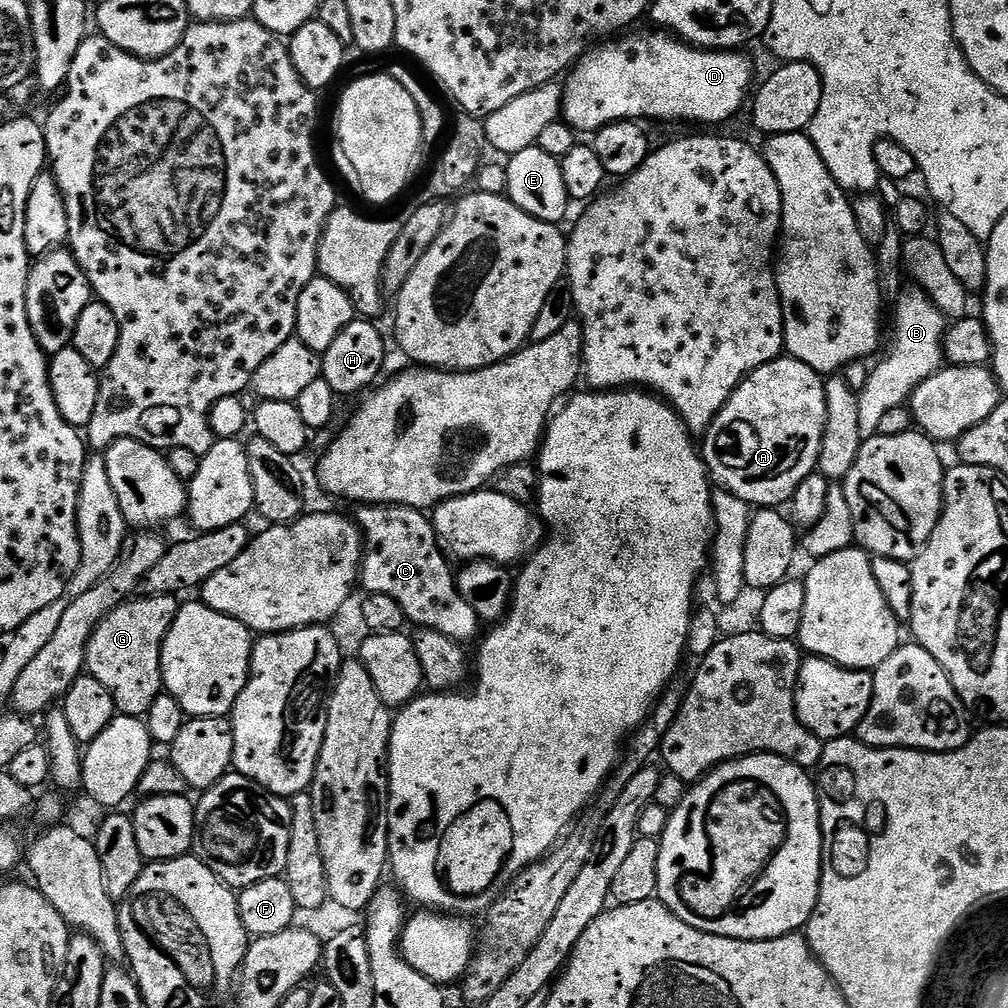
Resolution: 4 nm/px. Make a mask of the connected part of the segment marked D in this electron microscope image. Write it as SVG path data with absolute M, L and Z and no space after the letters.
M663 30L651 31L645 36L621 35L616 38L621 40L613 44L597 43L589 47L567 73L568 85L565 83L562 88L562 116L577 133L592 134L616 120L640 122L643 116L648 120L689 120L692 124L718 124L730 119L743 104L745 107L753 84L752 64L743 56L743 51L698 48Z

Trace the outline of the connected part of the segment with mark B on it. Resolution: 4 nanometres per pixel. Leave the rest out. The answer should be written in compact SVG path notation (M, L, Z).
M915 286L901 291L896 300L896 313L892 316L892 345L884 360L875 361L866 386L859 389L858 410L860 411L860 431L865 437L877 435L880 423L887 412L892 412L911 395L921 381L945 367L944 330L946 317L928 299L925 292Z

